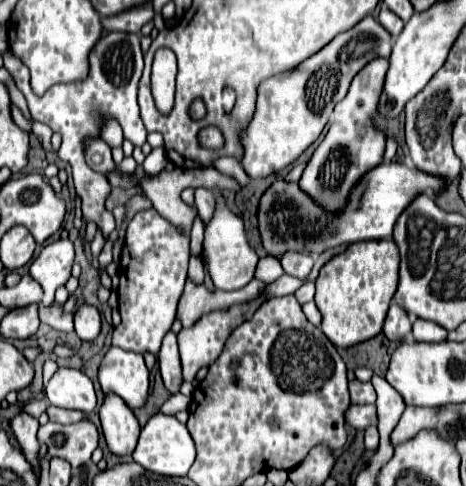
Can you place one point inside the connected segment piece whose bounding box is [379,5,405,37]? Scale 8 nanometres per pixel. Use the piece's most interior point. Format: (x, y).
(390, 21)

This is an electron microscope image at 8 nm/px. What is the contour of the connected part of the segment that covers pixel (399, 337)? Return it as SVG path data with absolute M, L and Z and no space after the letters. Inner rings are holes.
M391 303L385 325L383 325L383 333L389 341L403 341L405 337L411 335L411 321L407 317L407 313L403 313L403 309L397 309L395 303Z

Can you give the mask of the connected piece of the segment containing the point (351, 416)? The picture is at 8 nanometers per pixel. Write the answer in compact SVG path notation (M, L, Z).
M351 405L347 409L347 421L355 429L367 429L377 425L377 407L375 405Z

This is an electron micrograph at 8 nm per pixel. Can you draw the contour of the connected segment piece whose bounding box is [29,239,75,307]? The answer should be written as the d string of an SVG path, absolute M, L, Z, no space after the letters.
M59 239L45 245L31 263L29 273L43 289L43 305L53 305L55 291L71 277L73 255L73 243L69 239Z

